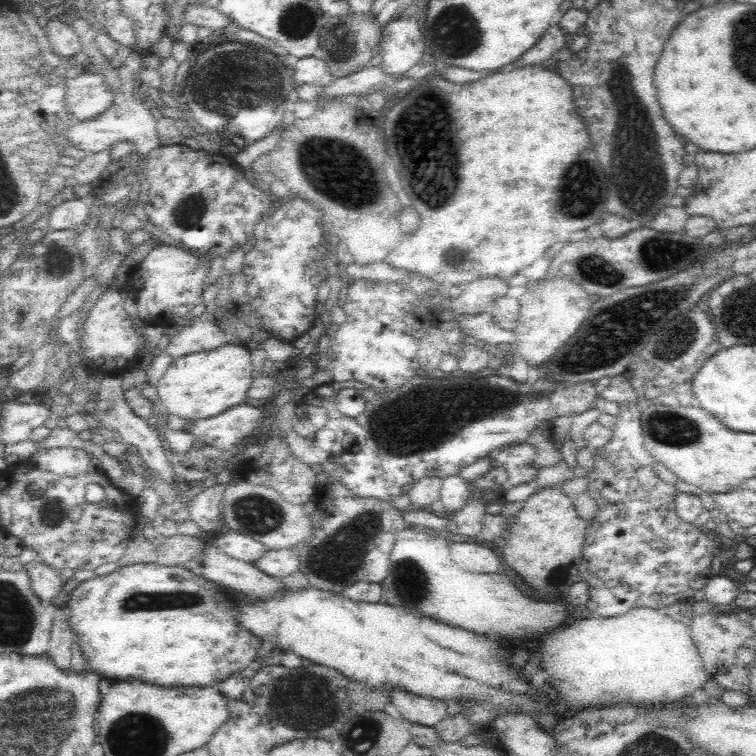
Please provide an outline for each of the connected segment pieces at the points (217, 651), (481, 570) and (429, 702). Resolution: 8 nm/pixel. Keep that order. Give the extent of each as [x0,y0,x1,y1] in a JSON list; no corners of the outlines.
[[58,563,265,686],[449,540,500,575],[389,688,447,727]]

